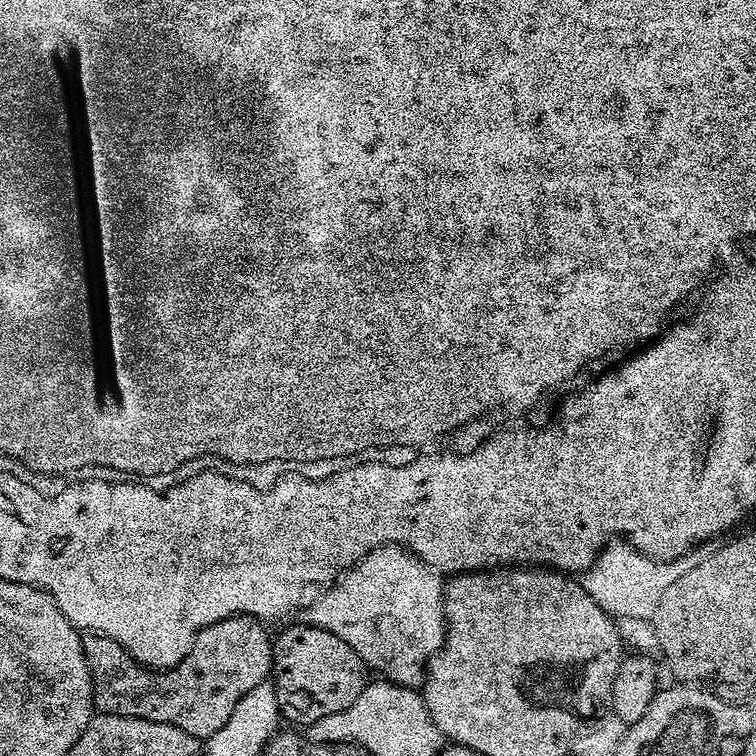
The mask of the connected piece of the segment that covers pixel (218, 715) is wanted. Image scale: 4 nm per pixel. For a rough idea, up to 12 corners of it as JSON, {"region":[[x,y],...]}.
{"region":[[254,616],[198,634],[177,668],[84,636],[97,713],[212,739],[274,672]]}

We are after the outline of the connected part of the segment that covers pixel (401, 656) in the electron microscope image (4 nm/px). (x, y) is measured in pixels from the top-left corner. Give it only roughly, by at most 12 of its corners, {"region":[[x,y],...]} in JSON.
{"region":[[373,549],[309,610],[389,683],[447,640],[445,581]]}

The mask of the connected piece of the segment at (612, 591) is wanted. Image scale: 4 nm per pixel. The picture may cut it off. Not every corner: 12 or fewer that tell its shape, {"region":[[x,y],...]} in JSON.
{"region":[[716,542],[659,561],[609,545],[584,589],[613,619],[651,621]]}

